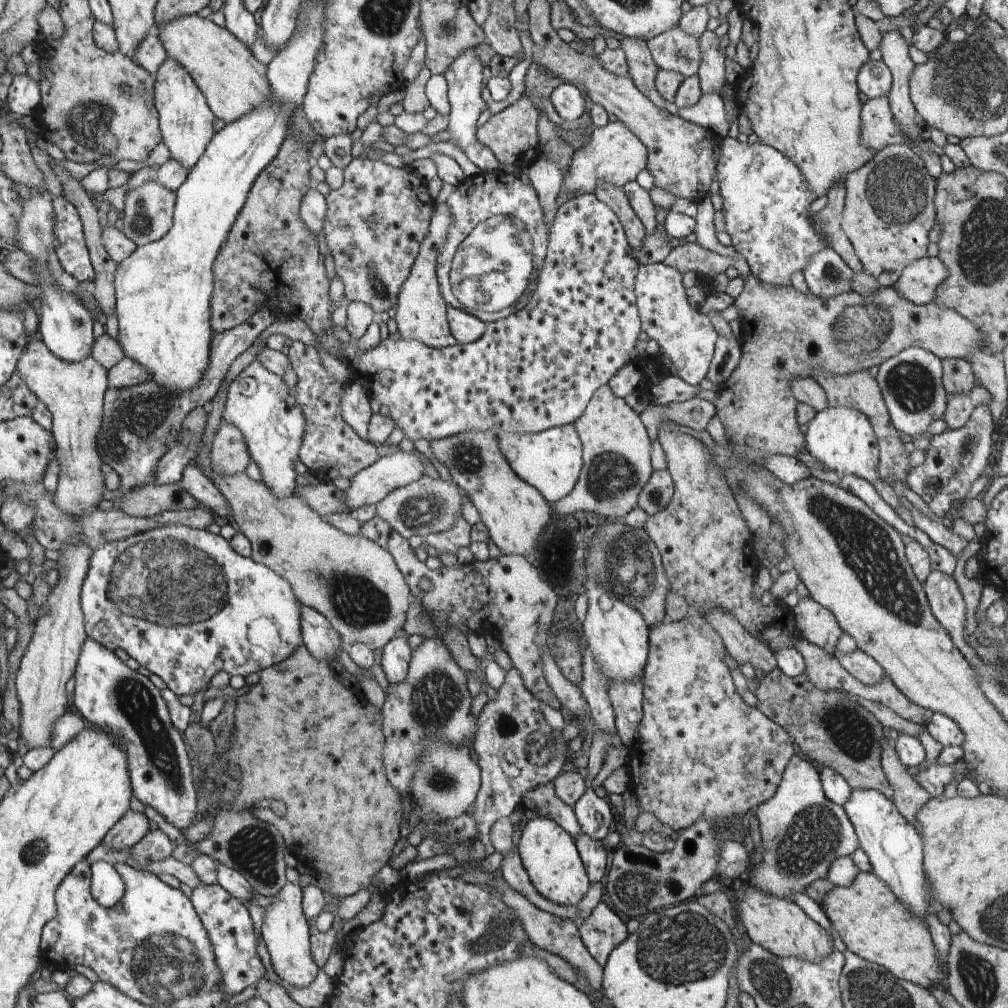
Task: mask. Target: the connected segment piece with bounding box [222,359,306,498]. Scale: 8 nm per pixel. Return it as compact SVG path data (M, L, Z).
M255 359L230 384L222 419L239 427L251 453L251 461L260 469L264 484L271 487L278 498L294 496L294 460L302 446L306 418L295 400L295 391L284 382L284 378Z

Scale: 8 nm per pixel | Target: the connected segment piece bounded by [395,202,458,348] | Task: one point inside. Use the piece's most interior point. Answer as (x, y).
(421, 311)

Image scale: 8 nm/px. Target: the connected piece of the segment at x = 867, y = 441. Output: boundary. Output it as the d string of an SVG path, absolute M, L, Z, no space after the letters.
M837 406L828 407L816 413L808 423L805 435L805 452L816 459L826 470L832 470L839 476L854 475L868 480L876 492L893 508L900 508L900 498L892 486L888 486L878 476L879 448L871 422L856 408Z

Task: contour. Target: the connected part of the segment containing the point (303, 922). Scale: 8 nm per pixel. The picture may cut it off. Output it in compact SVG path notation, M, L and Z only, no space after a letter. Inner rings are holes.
M287 881L284 888L273 896L274 904L266 906L261 938L271 956L274 971L283 984L294 988L306 988L318 974L311 952L311 924L303 913L303 892L298 884Z

